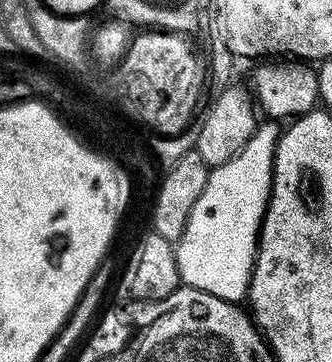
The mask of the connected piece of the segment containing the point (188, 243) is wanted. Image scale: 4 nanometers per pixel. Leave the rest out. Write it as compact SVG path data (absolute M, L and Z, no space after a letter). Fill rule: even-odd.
M259 123L246 145L231 160L210 168L204 194L196 198L188 226L176 241L178 269L185 287L204 290L231 302L247 299L254 255L258 253L258 231L262 229L262 216L270 201L270 183L274 177L276 128L274 132L272 125Z

